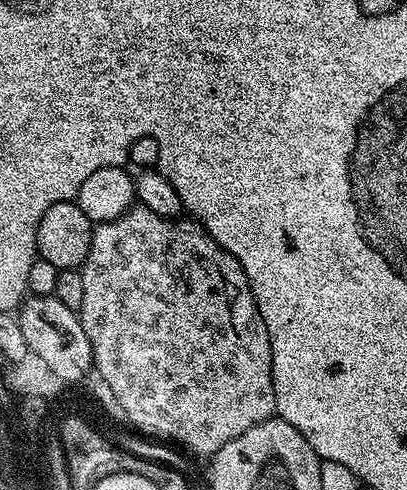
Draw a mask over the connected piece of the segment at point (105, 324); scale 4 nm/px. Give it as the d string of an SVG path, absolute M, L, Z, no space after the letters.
M132 206L120 217L97 223L93 227L88 257L85 258L79 271L82 274L82 286L86 291L78 315L82 322L82 330L86 330L86 338L90 338L95 375L98 374L104 379L105 386L112 391L112 396L120 403L121 410L137 424L137 429L145 428L149 432L147 435L152 438L165 436L165 441L173 445L181 444L192 452L211 454L222 450L226 442L234 442L238 434L246 434L250 426L258 426L258 422L271 420L276 416L270 334L266 330L266 322L262 322L262 314L258 314L252 284L246 278L238 258L234 258L234 254L218 246L218 242L210 238L210 234L201 224L197 224L191 218L167 220L154 214L154 210L146 210L143 206Z

